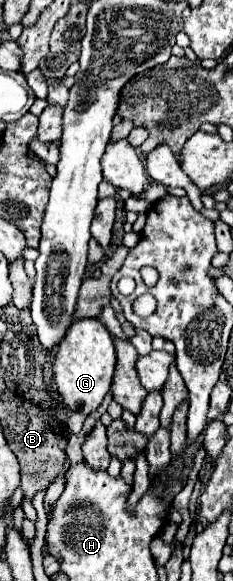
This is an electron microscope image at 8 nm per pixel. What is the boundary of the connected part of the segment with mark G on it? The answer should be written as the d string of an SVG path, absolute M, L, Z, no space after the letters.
M82 318L74 322L66 338L58 346L56 362L54 362L54 382L58 392L64 398L64 404L72 412L94 412L104 396L110 392L112 376L116 366L116 350L114 350L114 338L108 332L108 328L98 318Z

